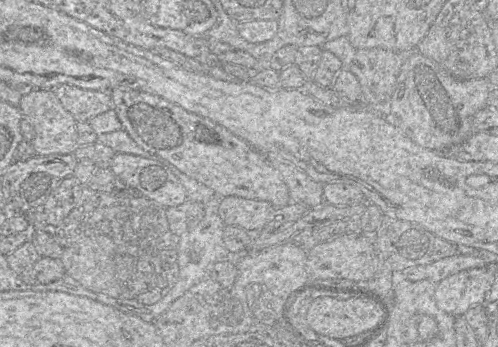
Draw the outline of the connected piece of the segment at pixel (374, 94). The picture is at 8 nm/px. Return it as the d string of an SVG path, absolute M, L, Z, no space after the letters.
M348 36L328 41L321 48L333 53L341 61L342 67L357 77L362 91L362 101L366 107L384 117L392 117L391 100L397 88L402 65L409 57L409 51L397 52L383 48L359 49L351 44Z

